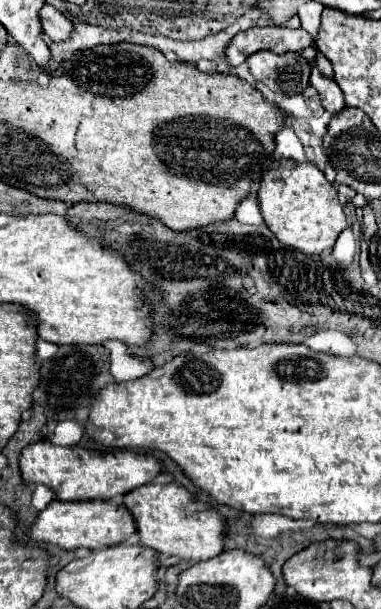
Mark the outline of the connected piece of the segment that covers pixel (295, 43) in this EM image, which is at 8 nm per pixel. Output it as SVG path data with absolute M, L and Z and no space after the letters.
M269 26L269 28L249 28L239 32L225 48L225 60L229 66L239 66L247 56L259 50L271 50L275 54L297 52L311 46L313 38L303 30L291 30L287 26Z

